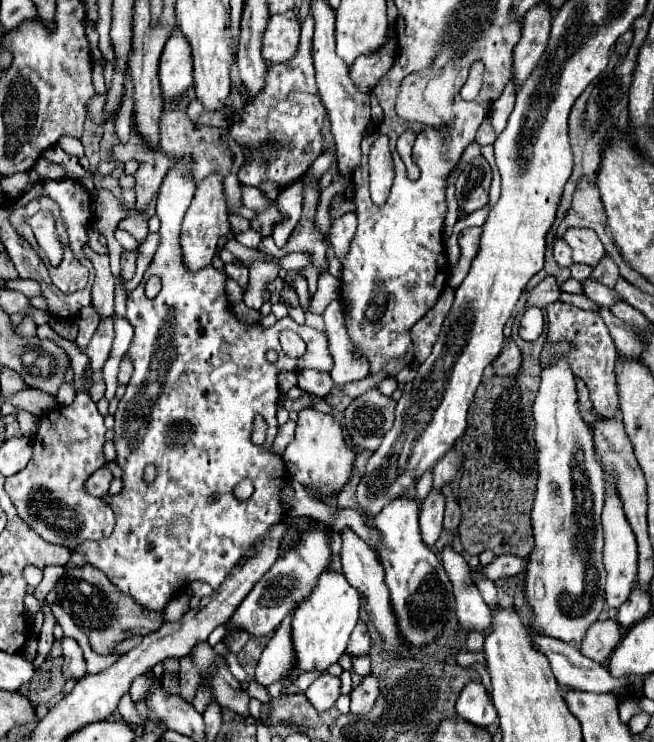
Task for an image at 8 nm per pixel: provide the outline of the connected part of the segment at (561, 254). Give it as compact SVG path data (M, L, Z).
M554 238L554 260L560 266L570 266L572 264L572 252L570 252L568 244L562 242L562 238Z

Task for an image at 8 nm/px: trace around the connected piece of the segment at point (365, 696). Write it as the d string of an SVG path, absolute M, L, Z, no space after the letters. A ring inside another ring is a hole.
M368 674L362 678L362 682L352 690L350 694L352 704L350 704L350 712L360 716L364 712L372 710L372 704L378 698L378 680L374 674Z

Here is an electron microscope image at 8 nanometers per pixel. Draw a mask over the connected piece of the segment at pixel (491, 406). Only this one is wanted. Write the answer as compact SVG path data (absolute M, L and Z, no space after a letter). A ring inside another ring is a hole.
M518 320L512 328L512 338L522 352L522 372L518 378L500 378L492 376L488 382L476 392L474 402L468 410L468 428L462 436L462 452L466 454L466 464L462 468L460 478L460 508L462 508L462 522L458 528L460 542L466 552L480 554L484 550L492 550L496 556L502 554L516 554L528 556L532 552L532 500L536 496L536 446L534 446L534 420L532 420L532 400L536 398L536 388L540 388L540 350L544 342L544 334L534 340L526 342L518 334Z

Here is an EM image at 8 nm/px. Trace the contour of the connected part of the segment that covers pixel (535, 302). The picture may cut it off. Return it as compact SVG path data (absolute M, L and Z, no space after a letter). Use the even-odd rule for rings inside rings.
M546 276L546 278L530 292L530 298L528 298L528 302L526 302L526 308L538 306L538 308L544 310L546 304L560 300L560 294L562 294L562 290L560 290L560 284L556 282L556 278L554 278L554 276Z

